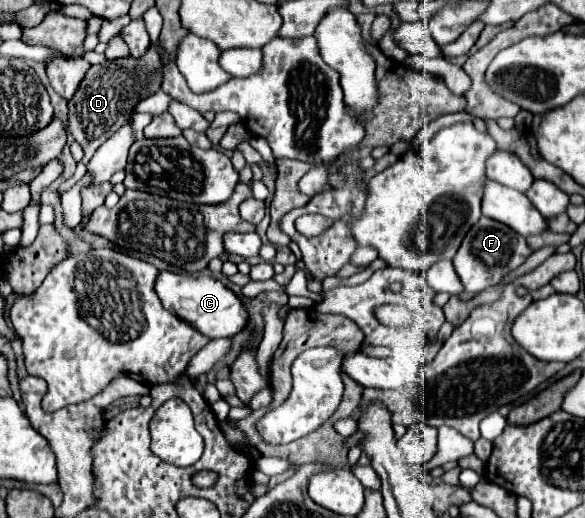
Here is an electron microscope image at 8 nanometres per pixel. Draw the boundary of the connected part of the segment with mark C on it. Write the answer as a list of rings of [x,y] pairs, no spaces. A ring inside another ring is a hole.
[[[161,271],[155,283],[155,291],[165,309],[175,311],[183,321],[191,323],[199,333],[209,339],[233,337],[249,325],[249,311],[239,295],[235,295],[229,287],[225,287],[215,277],[193,277],[193,275],[177,275],[169,271]]]

